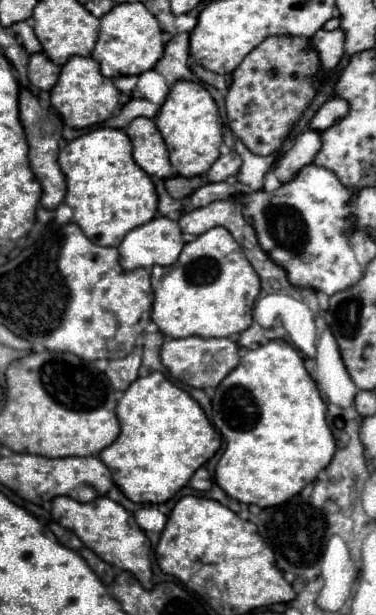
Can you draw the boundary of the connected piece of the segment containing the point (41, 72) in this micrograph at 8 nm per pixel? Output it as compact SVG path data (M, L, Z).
M45 52L31 54L29 60L29 82L39 90L51 90L59 78L59 66L53 64Z

